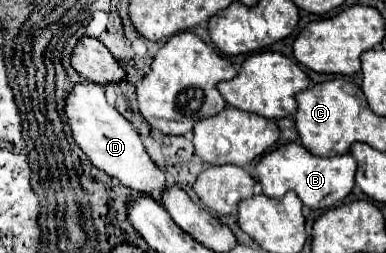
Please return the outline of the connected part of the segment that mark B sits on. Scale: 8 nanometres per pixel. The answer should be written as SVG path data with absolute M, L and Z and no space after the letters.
M289 142L261 156L255 170L257 170L259 184L263 186L263 192L267 196L281 198L285 192L293 190L307 208L321 210L321 208L331 208L339 204L351 192L355 184L353 178L355 178L357 164L351 154L325 158L325 156L311 154L297 142Z

